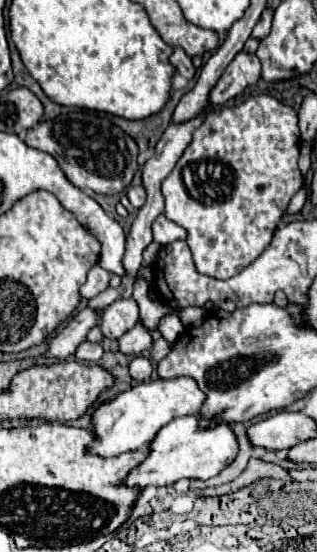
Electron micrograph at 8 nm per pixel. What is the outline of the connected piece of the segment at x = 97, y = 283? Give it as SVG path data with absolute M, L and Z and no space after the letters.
M98 264L92 266L92 270L88 272L88 280L86 284L80 286L80 296L82 298L94 298L96 294L100 294L102 290L108 288L110 282L110 272L106 272L104 268L100 268Z

